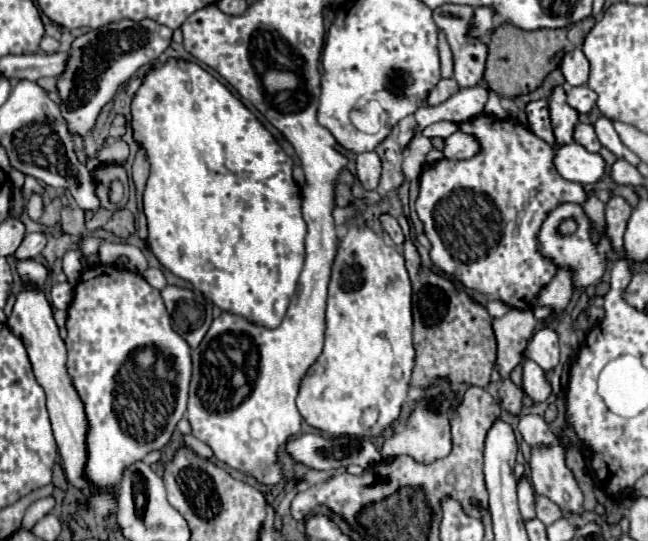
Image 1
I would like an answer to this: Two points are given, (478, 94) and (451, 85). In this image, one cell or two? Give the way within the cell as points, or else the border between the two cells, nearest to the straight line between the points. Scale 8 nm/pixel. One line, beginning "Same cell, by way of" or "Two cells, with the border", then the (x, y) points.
Two cells, with the border (426, 103), (432, 107), (439, 106), (439, 104), (453, 96), (455, 92), (458, 92), (460, 88)

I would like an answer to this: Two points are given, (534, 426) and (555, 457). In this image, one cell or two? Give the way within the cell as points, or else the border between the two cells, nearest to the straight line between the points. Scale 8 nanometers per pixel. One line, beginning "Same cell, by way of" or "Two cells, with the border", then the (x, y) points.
Two cells, with the border (532, 449), (541, 446), (551, 447), (556, 442), (557, 438)

